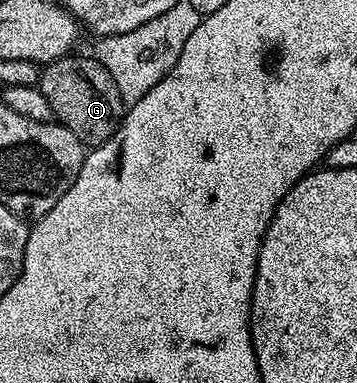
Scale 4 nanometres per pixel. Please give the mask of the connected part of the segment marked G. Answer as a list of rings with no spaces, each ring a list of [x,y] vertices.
[[[78,55],[61,56],[45,65],[36,86],[42,91],[44,98],[48,98],[54,120],[72,130],[72,134],[80,138],[82,145],[98,148],[108,142],[108,138],[112,138],[122,125],[124,105],[120,90],[116,90],[116,82],[112,82],[112,74],[108,74],[108,70],[104,70],[104,66],[93,55]]]

